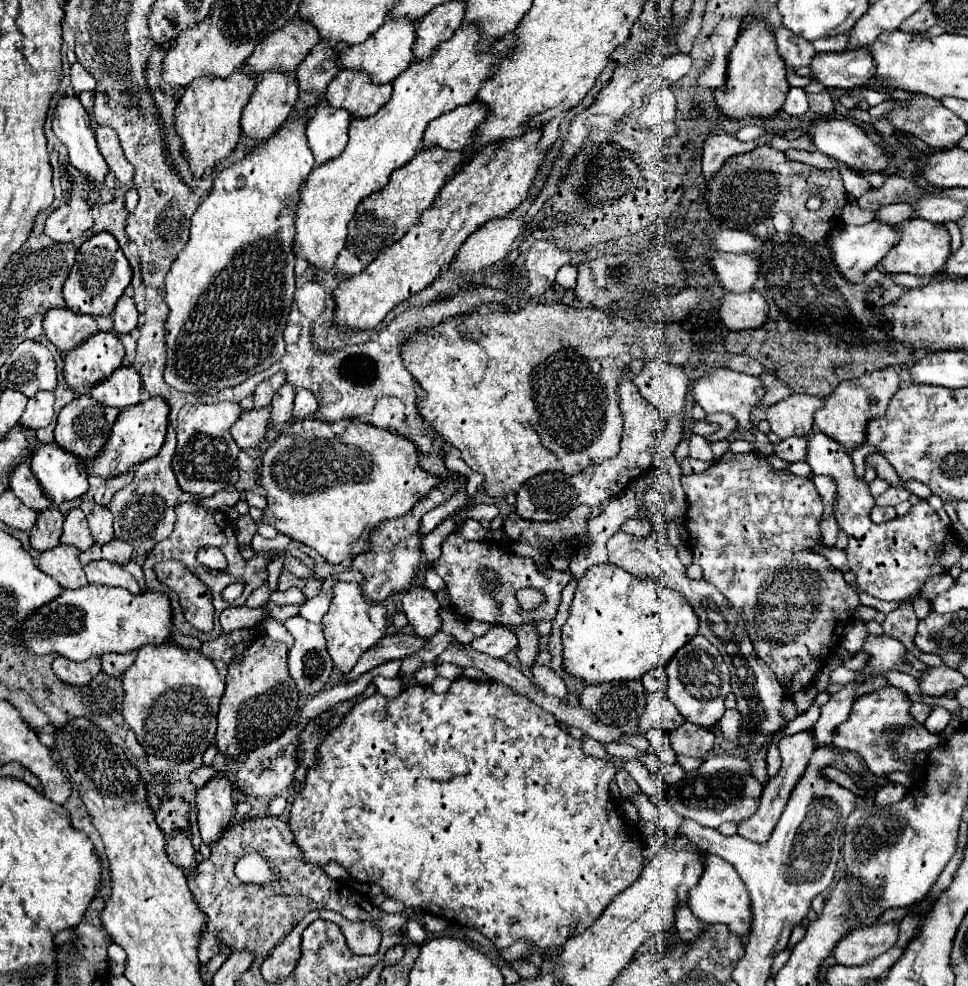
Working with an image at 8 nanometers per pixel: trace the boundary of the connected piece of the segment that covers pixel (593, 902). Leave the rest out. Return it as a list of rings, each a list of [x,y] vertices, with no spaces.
[[[460,676],[444,694],[434,694],[428,686],[416,684],[402,690],[394,700],[376,692],[362,700],[362,704],[356,704],[356,708],[348,712],[348,718],[344,718],[344,724],[328,734],[318,756],[316,768],[310,768],[306,774],[304,790],[296,794],[288,822],[304,858],[320,866],[334,860],[344,866],[352,878],[382,886],[388,898],[400,900],[404,906],[422,906],[422,910],[434,916],[480,930],[496,948],[508,948],[520,938],[526,938],[538,948],[562,948],[568,938],[584,932],[606,910],[612,898],[638,880],[644,870],[644,838],[640,838],[636,824],[623,819],[619,807],[610,798],[608,786],[616,774],[612,762],[586,754],[582,750],[582,740],[576,740],[562,730],[550,712],[542,710],[530,698],[516,694],[502,682]]]

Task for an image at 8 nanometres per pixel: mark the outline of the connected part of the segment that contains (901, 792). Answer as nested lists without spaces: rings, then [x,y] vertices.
[[[888,782],[886,786],[882,786],[882,788],[876,792],[874,802],[876,802],[876,806],[890,806],[890,804],[900,802],[906,794],[908,794],[906,786],[896,784],[896,782]]]

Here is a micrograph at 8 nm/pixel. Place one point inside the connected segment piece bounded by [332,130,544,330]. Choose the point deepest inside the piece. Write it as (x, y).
(495, 181)

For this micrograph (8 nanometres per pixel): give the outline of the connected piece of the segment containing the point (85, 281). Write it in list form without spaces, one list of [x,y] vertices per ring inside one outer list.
[[[108,232],[94,234],[80,246],[80,250],[76,254],[76,264],[72,266],[72,270],[64,282],[62,292],[64,292],[66,306],[72,312],[80,312],[80,314],[110,316],[114,312],[116,300],[122,296],[122,292],[130,284],[130,280],[132,280],[132,268],[130,268],[126,256],[122,254],[116,238]]]

